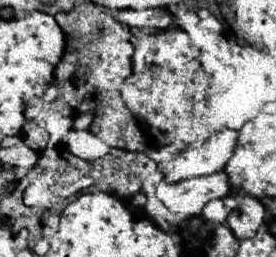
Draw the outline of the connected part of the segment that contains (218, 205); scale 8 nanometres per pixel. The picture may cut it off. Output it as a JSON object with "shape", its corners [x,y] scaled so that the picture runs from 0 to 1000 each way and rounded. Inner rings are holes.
{"shape":[[[815,763],[808,778],[764,778],[764,786],[750,786],[743,809],[736,809],[736,825],[728,825],[728,840],[750,864],[772,864],[779,879],[793,879],[793,872],[815,864],[822,833],[837,817],[851,817],[851,809],[859,809],[859,778],[844,763]]]}

